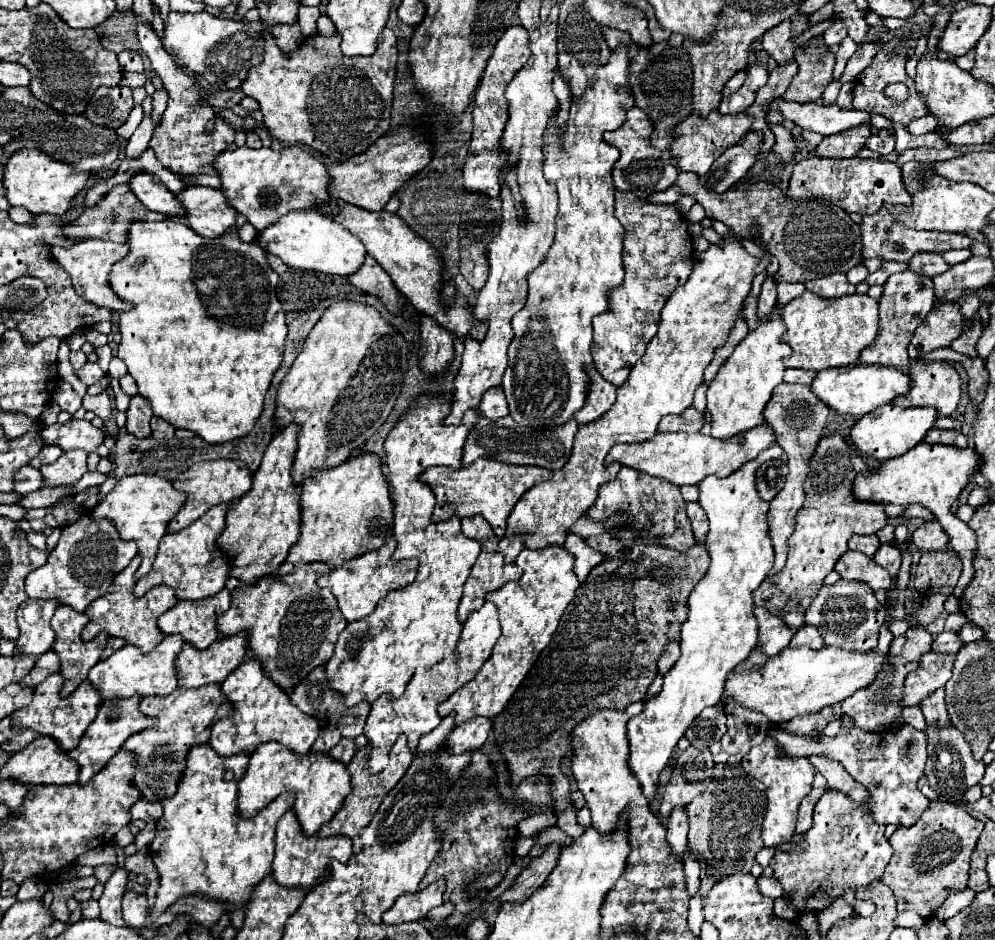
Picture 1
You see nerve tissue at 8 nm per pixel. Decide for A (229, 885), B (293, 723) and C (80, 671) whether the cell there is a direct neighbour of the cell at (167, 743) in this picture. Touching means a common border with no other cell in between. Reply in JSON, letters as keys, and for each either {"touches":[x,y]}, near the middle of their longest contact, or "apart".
{"A":{"touches":[182,771]},"B":{"touches":[225,716]},"C":"apart"}

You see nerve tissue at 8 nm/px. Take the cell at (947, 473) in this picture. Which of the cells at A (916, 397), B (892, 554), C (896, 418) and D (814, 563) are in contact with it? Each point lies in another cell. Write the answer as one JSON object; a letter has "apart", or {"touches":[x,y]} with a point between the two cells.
{"A":"apart","B":"apart","C":{"touches":[901,454]},"D":{"touches":[862,500]}}

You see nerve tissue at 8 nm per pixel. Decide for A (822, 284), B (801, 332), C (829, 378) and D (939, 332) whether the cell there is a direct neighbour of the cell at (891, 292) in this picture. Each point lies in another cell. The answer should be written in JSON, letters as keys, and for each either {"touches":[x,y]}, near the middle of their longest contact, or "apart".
{"A":"apart","B":{"touches":[876,333]},"C":{"touches":[882,365]},"D":{"touches":[924,317]}}

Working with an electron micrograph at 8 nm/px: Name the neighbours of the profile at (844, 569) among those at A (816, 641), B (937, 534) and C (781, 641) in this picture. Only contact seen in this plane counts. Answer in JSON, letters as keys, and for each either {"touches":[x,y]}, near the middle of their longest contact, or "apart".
{"A":"apart","B":"apart","C":"apart"}

